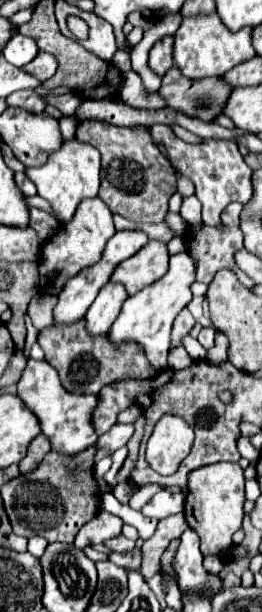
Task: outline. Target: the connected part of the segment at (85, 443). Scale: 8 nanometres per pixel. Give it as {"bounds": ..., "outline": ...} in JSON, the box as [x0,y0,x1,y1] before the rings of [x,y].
{"bounds":[17,360,97,456],"outline":[[[29,360],[27,368],[23,370],[23,376],[17,384],[17,396],[23,400],[25,408],[29,408],[41,426],[41,432],[49,438],[51,442],[51,450],[65,454],[65,456],[75,456],[79,452],[83,452],[85,448],[89,448],[91,444],[95,444],[97,434],[95,430],[91,430],[91,408],[95,406],[97,396],[75,396],[69,394],[61,382],[59,382],[59,374],[55,372],[55,368],[51,364],[47,364],[45,360]]]}

